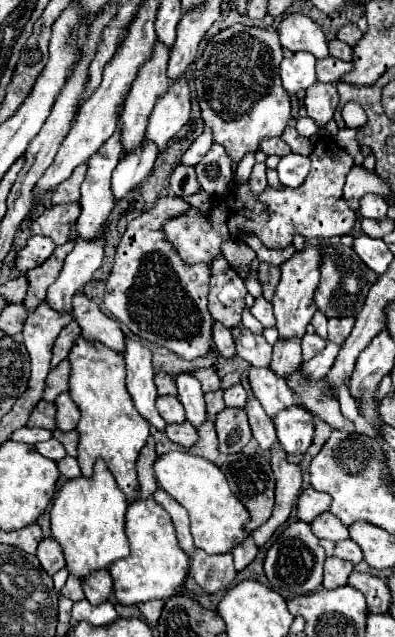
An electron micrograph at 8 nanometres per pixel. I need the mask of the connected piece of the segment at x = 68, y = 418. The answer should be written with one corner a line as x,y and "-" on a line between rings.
64,392
56,398
56,406
58,406
58,416
56,416
56,430
62,430
62,432
68,432
68,430
74,430
80,416
78,416
78,408
76,404
72,402
70,394

